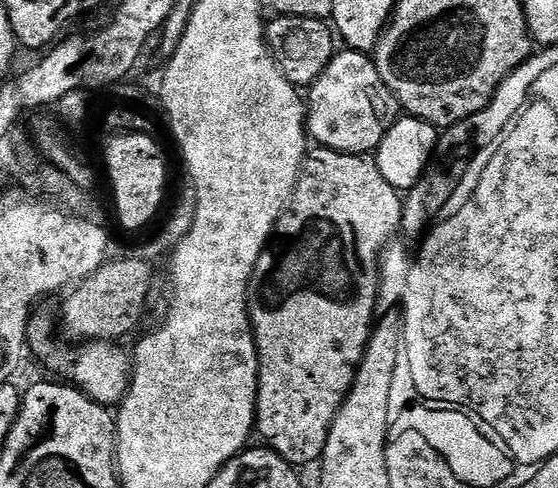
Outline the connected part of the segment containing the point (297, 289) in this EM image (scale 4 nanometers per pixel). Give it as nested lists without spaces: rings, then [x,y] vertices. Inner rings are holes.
[[[318,147],[311,150],[306,158],[302,161],[302,172],[298,174],[298,180],[294,186],[294,191],[290,195],[290,200],[286,203],[286,208],[282,210],[282,216],[279,217],[277,223],[274,225],[273,236],[266,248],[262,252],[261,257],[256,261],[254,272],[250,278],[250,290],[246,292],[246,301],[248,310],[250,312],[250,325],[254,329],[254,344],[258,350],[258,409],[256,412],[256,431],[257,434],[262,434],[265,442],[268,444],[271,451],[275,451],[282,459],[287,459],[291,465],[305,465],[307,463],[317,463],[321,460],[322,450],[326,447],[328,441],[328,433],[330,426],[334,424],[336,413],[346,402],[348,396],[351,394],[354,385],[354,375],[358,372],[358,366],[362,364],[362,358],[366,352],[366,346],[370,343],[371,334],[376,326],[376,314],[374,310],[378,307],[378,279],[380,280],[380,260],[383,258],[384,252],[387,250],[390,238],[398,231],[398,226],[402,223],[402,215],[404,216],[404,199],[403,196],[392,185],[388,185],[388,181],[384,181],[384,173],[380,173],[378,168],[377,158],[371,157],[369,154],[364,155],[349,155],[343,151],[329,151],[327,147]]]

